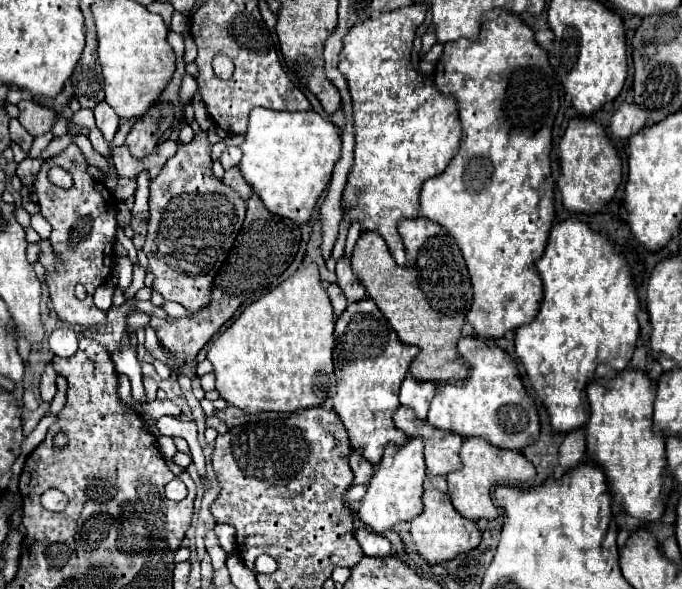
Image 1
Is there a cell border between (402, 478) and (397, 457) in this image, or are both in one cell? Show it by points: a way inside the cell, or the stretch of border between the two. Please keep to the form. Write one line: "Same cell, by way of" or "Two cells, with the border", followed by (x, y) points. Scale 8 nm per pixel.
Same cell, by way of (406, 466)

